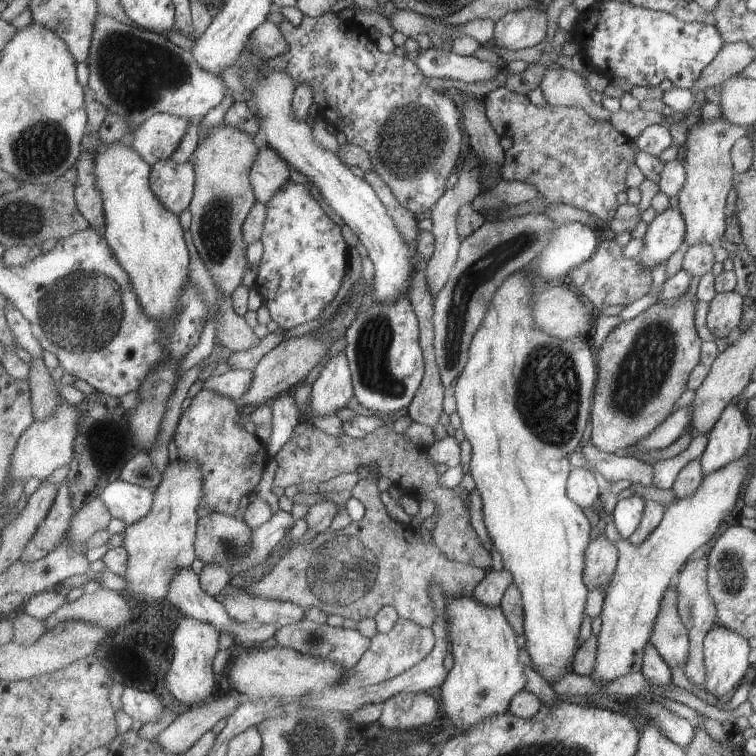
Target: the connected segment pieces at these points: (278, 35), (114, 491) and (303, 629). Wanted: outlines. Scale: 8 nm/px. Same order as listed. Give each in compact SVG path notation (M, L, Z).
M265 21L253 32L250 39L253 42L253 50L257 50L257 54L261 54L267 59L283 56L289 52L289 42L287 42L280 24Z
M123 479L107 484L99 497L105 502L113 518L123 520L126 526L145 518L154 503L154 491L129 484Z
M303 619L289 626L279 627L279 632L274 636L278 646L297 650L303 654L314 656L315 658L325 658L331 662L341 664L343 668L350 669L361 662L371 648L372 640L367 638L357 629L333 627L329 624L319 624L309 619Z

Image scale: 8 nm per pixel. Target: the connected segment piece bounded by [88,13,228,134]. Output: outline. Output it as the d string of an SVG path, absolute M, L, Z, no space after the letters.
M103 13L97 17L88 60L91 68L89 86L97 94L97 100L103 102L110 112L127 116L132 134L157 113L188 118L192 124L201 127L201 120L221 106L228 95L223 80L205 70L192 51L175 46L165 35L133 25Z

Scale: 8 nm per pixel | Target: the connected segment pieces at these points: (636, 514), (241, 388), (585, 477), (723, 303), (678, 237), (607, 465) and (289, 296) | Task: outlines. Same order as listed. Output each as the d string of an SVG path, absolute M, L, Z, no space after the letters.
M640 495L618 501L612 512L612 517L620 538L629 539L636 532L643 520L645 508L645 499Z
M229 369L222 375L208 376L203 388L213 390L221 396L241 400L253 384L254 374L250 370Z
M572 467L568 480L568 495L579 506L593 510L595 500L599 500L597 476L585 468Z
M737 291L717 293L709 302L706 324L716 340L726 343L741 330L744 312L744 295Z
M668 208L647 225L644 236L645 250L641 252L641 264L655 268L664 264L681 248L686 238L687 225L678 208Z
M592 438L583 442L582 453L589 465L611 483L627 480L645 487L655 487L655 468L652 464L640 461L635 457L623 457L619 453L597 450L593 446Z
M289 182L266 205L268 217L264 226L264 236L261 237L265 252L254 286L261 292L271 319L277 322L279 327L289 329L305 324L309 320L319 319L325 312L325 306L329 306L337 298L351 264L349 246L341 234L341 226L335 224L331 216L325 212L325 208L321 206L321 202L303 184Z

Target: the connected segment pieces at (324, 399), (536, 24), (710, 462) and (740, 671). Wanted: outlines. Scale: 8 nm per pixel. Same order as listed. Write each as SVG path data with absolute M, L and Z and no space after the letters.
M341 352L327 360L321 374L314 380L310 405L316 414L337 414L353 400L354 382L348 355Z
M533 6L510 12L496 22L494 42L501 48L521 50L537 46L547 38L549 20L545 10Z
M731 402L720 421L709 432L709 442L702 456L705 476L717 472L731 462L741 460L751 448L751 428L747 413Z
M721 624L713 626L711 632L708 632L705 637L705 666L708 668L708 685L705 688L707 691L718 699L731 694L739 684L742 684L752 664L749 662L749 652L751 652L751 646L744 635Z

